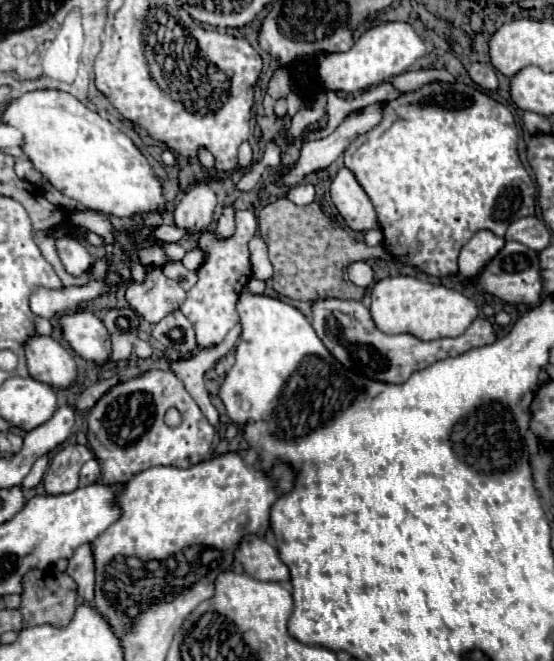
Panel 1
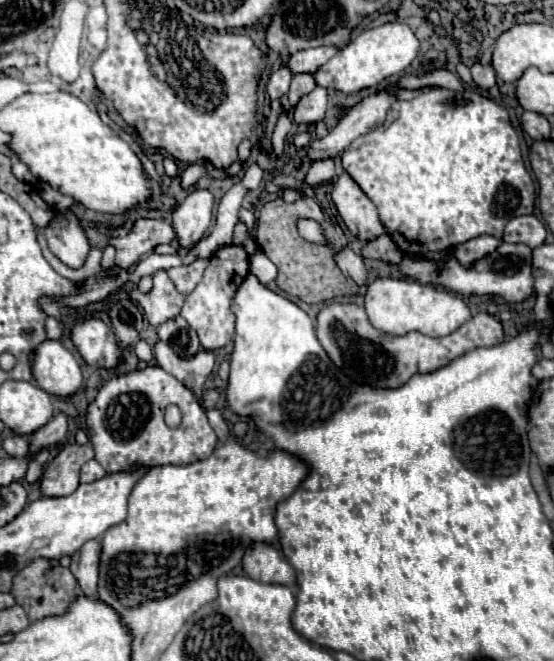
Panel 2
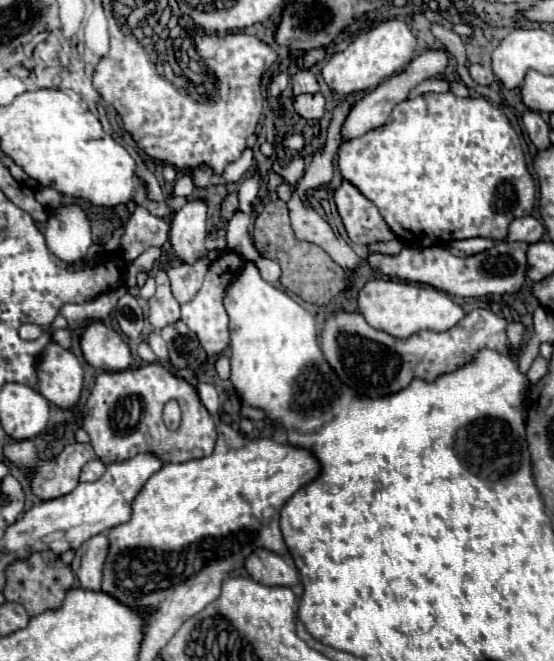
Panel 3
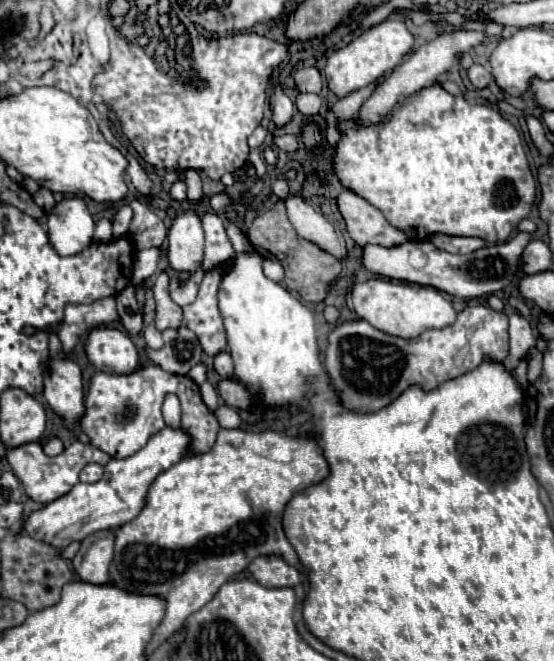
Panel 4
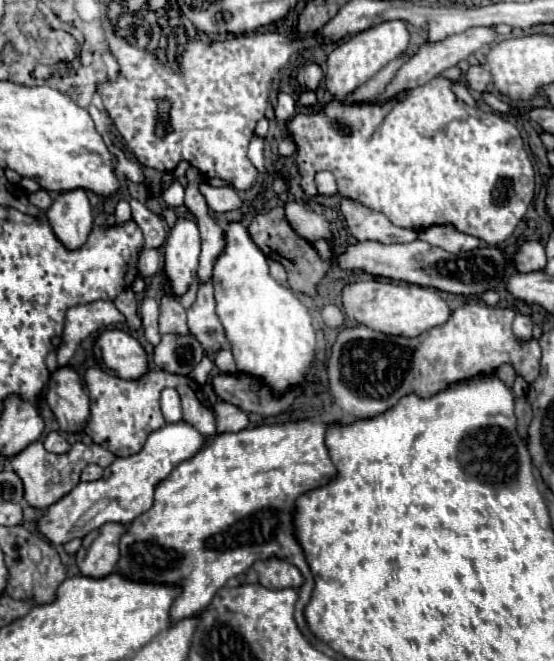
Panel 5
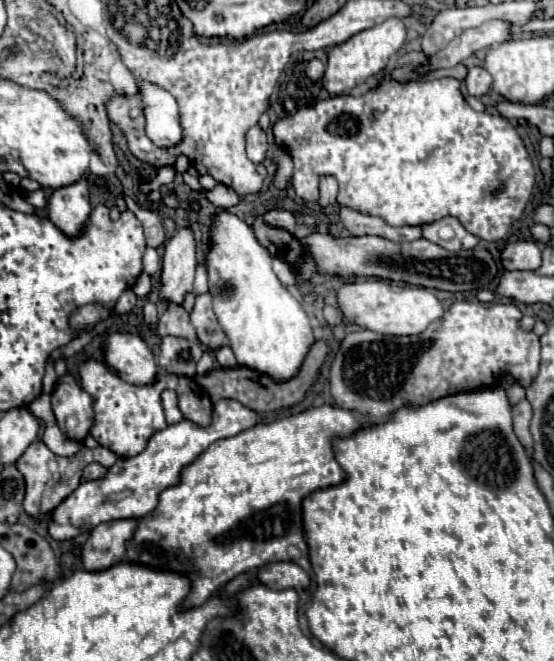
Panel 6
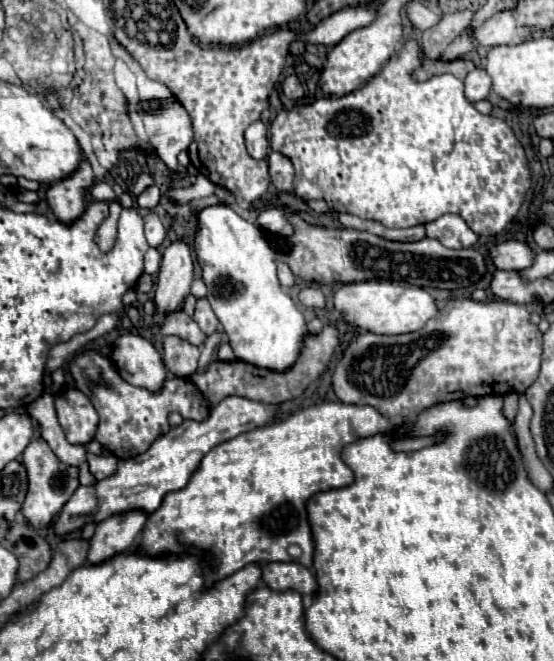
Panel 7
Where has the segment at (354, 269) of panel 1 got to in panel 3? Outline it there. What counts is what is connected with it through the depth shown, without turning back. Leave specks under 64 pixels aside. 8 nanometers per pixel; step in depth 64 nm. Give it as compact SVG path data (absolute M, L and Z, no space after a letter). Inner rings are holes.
M294 194L288 202L288 210L290 210L292 228L294 228L294 234L298 240L320 246L344 270L356 268L356 264L358 264L356 252L344 242L344 238L340 234L336 234L330 228L330 224L312 206L306 206L300 200L300 196Z

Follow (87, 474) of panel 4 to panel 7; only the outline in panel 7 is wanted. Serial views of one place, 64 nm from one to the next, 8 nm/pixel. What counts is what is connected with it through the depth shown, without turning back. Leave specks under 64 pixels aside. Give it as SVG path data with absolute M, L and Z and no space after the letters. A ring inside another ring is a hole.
M90 452L88 464L90 464L90 472L96 476L96 480L104 480L104 478L112 476L112 472L116 472L118 458L116 456L98 456L98 454Z

